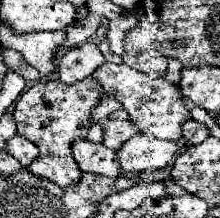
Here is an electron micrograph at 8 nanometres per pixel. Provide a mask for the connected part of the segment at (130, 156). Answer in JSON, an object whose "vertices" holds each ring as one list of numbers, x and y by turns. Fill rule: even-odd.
{"vertices":[[137,134,119,148,117,156,123,172,161,170,173,162,177,150,179,144,173,140,159,140,147,134]]}

